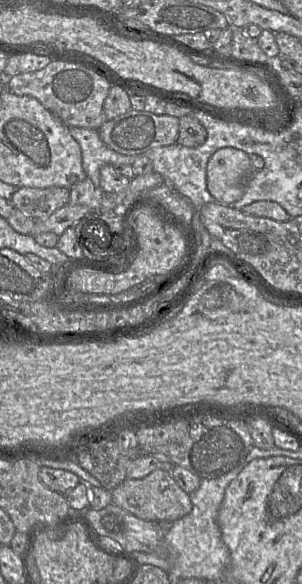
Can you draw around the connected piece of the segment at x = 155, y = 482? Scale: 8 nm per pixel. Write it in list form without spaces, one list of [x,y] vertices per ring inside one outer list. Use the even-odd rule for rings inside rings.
[[[157,469],[142,479],[125,479],[112,491],[112,503],[130,512],[141,520],[169,524],[192,510],[189,494],[173,479],[170,470]]]

